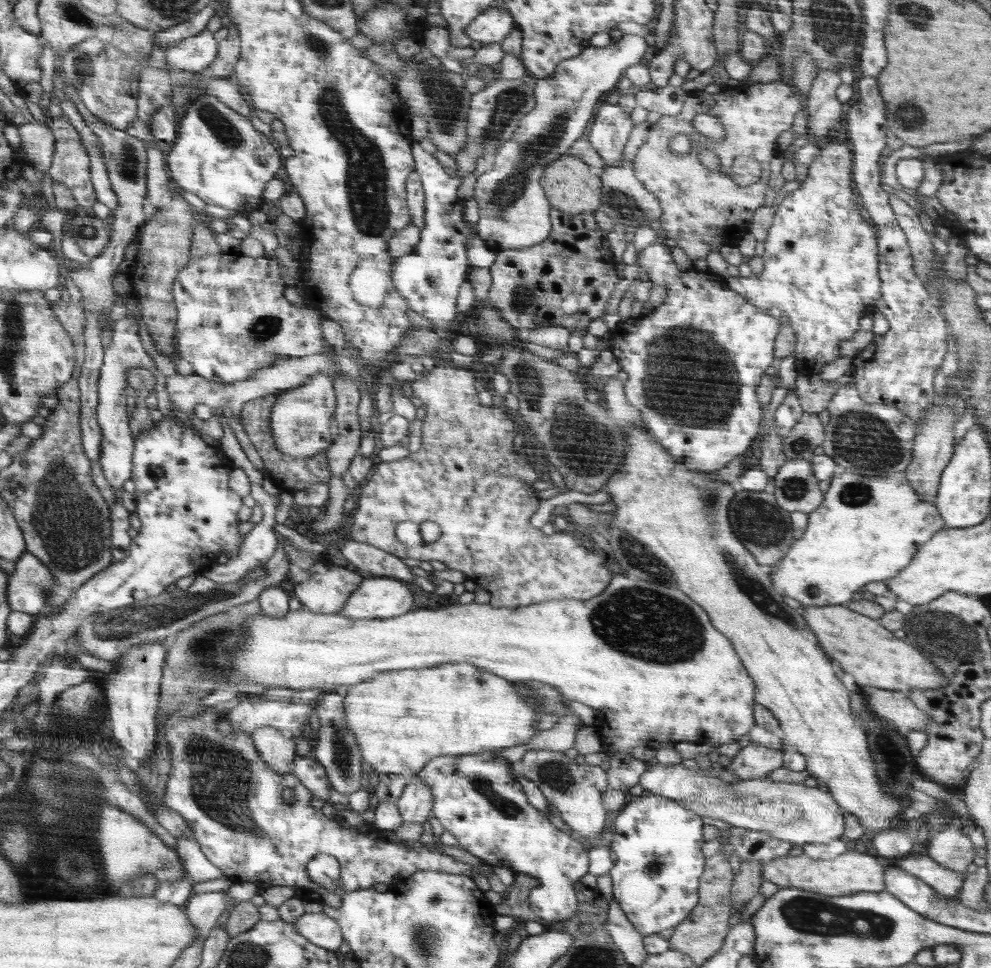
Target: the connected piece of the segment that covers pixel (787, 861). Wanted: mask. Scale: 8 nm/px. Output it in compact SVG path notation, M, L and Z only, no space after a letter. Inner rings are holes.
M848 850L838 857L827 860L812 859L805 855L785 855L764 862L762 867L763 879L778 885L779 888L800 888L828 897L885 891L884 866L878 864L878 858L854 850Z

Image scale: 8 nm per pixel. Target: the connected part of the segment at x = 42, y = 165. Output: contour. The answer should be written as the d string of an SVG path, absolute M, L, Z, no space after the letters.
M31 122L20 126L23 137L21 149L26 152L27 161L36 172L50 171L54 165L57 139L50 127L48 124L33 124Z

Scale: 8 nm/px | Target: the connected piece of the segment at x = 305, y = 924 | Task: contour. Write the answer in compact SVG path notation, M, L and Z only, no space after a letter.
M304 913L292 925L297 927L309 942L327 950L337 950L344 942L342 929L336 919L324 913Z

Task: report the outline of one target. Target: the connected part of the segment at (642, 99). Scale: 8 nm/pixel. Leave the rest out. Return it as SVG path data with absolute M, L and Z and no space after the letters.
M666 85L654 90L636 92L635 101L638 106L648 111L654 110L664 116L676 116L682 112L685 100L690 95L681 86Z

